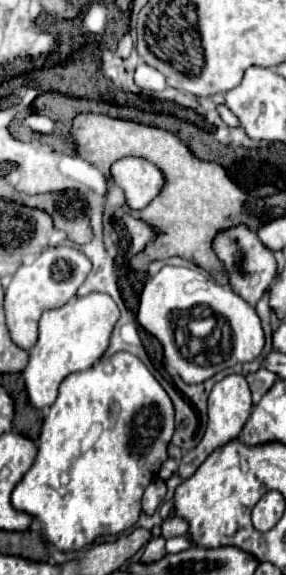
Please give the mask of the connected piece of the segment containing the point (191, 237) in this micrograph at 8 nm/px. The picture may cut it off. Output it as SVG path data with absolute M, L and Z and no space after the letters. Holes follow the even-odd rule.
M80 113L74 119L72 133L76 137L78 155L94 163L100 171L104 171L104 175L108 175L108 205L122 205L120 211L126 211L138 219L144 219L146 223L158 229L156 241L150 243L142 253L130 259L132 269L142 269L144 263L150 263L154 259L168 259L172 255L180 255L200 265L202 269L206 269L218 285L228 285L228 271L224 269L224 263L216 257L212 249L212 241L216 233L244 223L242 213L244 213L244 203L248 197L226 175L220 163L202 161L194 157L194 153L174 133L166 129L152 127L152 125L140 125L136 121L116 119L110 115ZM130 155L152 161L164 171L168 179L168 185L162 191L162 195L156 197L148 207L140 211L132 211L126 207L124 191L110 177L112 163L122 157L130 157Z

